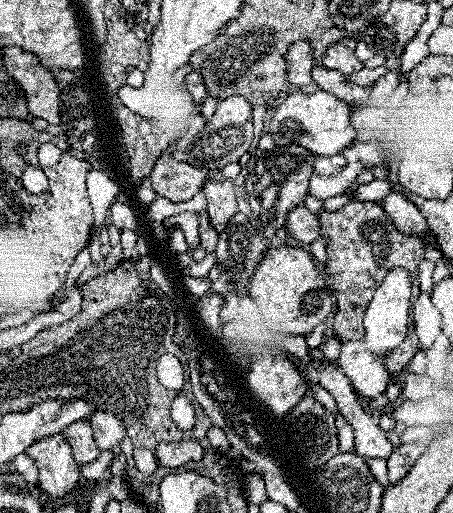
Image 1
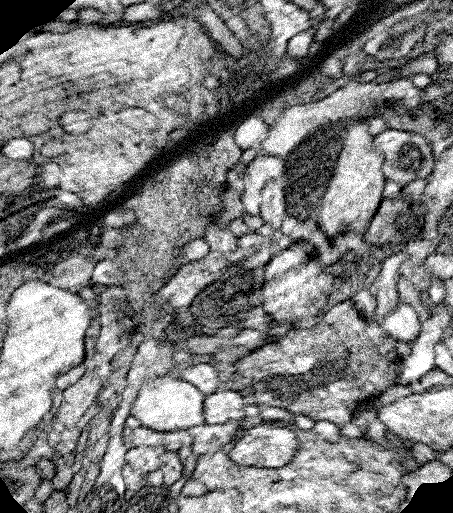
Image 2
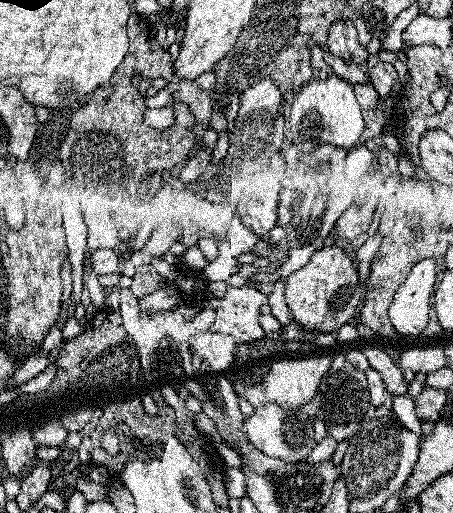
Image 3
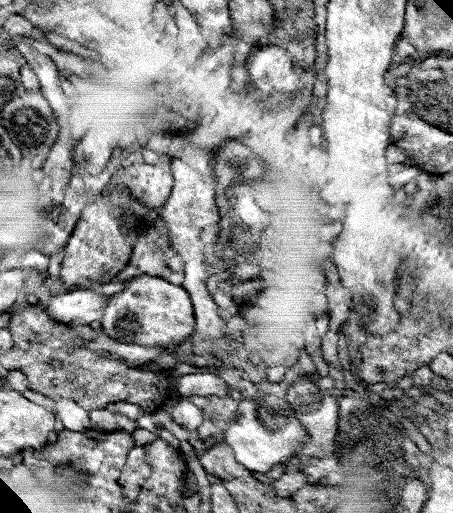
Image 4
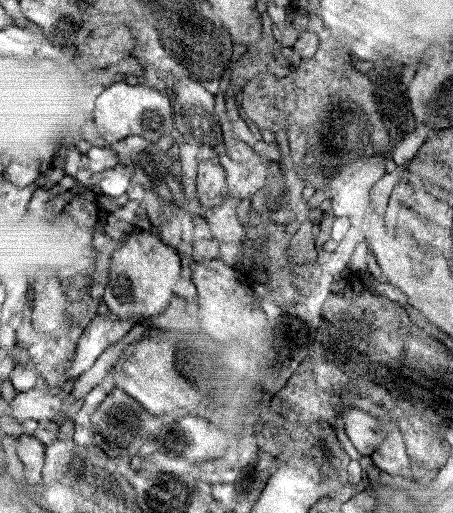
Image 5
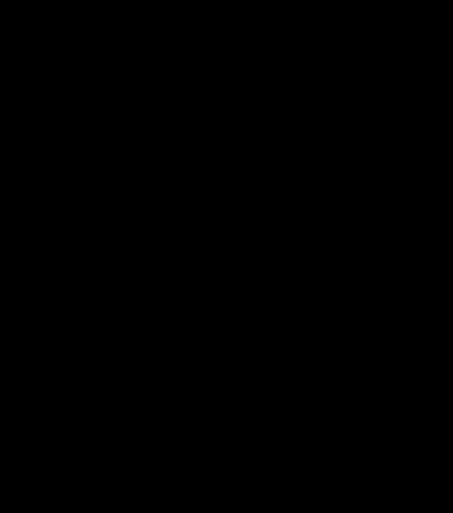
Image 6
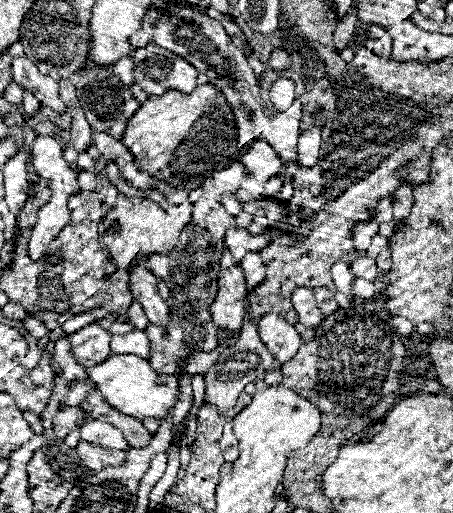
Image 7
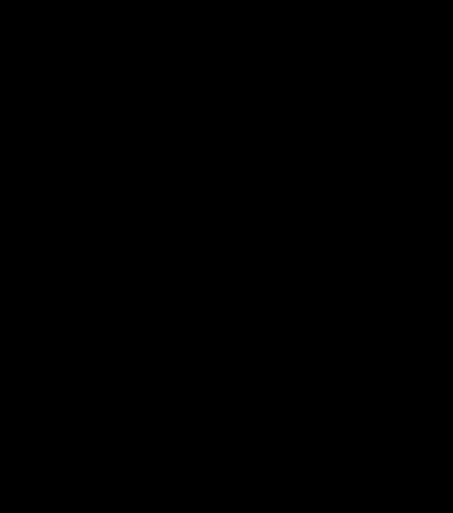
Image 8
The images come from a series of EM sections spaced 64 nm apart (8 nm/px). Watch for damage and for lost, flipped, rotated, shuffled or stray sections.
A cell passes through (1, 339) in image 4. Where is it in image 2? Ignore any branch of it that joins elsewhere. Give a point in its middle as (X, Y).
(447, 363)

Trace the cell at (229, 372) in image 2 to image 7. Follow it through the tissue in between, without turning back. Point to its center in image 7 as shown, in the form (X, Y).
(119, 327)

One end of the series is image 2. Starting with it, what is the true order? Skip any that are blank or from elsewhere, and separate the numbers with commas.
2, 7, 1, 3, 5, 4

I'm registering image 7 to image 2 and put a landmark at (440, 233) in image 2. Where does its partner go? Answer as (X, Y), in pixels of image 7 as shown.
(66, 70)

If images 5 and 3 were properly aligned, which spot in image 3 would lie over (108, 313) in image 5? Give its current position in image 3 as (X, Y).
(354, 317)

